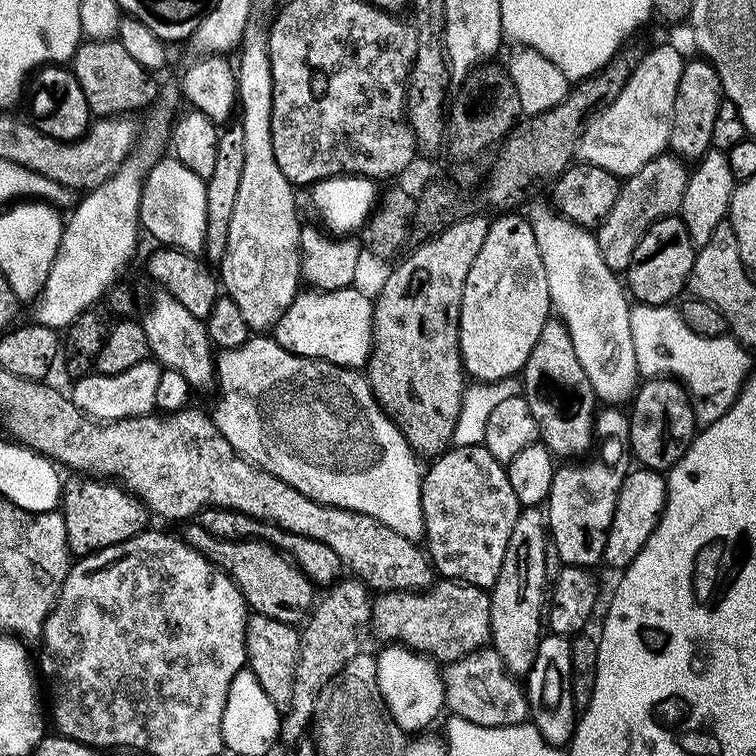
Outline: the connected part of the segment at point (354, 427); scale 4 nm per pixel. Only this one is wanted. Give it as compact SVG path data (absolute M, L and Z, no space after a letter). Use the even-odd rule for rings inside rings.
M256 334L248 337L240 347L222 350L217 355L214 378L222 389L222 402L216 403L214 410L211 409L212 422L224 433L237 455L280 478L286 486L298 490L299 495L320 505L346 508L373 516L378 523L385 524L407 540L419 541L423 537L421 461L392 417L373 397L372 386L363 373L356 370L343 372L325 360L294 355L281 347L275 337ZM248 390L262 390L262 425L256 422L260 414L252 406L252 396Z

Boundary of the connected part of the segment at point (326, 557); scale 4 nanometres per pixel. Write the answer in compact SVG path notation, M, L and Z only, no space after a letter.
M205 508L203 512L199 513L198 523L211 536L221 540L250 540L255 538L271 544L273 548L289 557L292 563L312 581L313 585L332 584L339 578L340 572L342 573L338 554L334 554L334 550L330 550L330 546L326 546L326 542L318 542L309 536L285 532L283 528L278 528L271 522L253 520L252 517L241 512L234 512L231 508Z

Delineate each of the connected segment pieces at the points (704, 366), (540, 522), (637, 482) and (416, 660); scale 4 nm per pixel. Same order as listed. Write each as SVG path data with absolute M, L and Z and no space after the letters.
M637 303L630 311L630 334L634 338L637 369L648 378L669 375L679 380L695 397L696 419L704 426L728 412L750 372L749 353L731 335L706 338L694 334L672 306Z
M524 508L514 522L514 530L510 530L502 570L490 589L490 644L502 658L504 667L513 674L527 674L536 660L536 647L542 639L540 624L542 628L546 620L546 589L550 584L548 556L550 560L545 513L540 508Z
M640 466L637 469L637 472L629 471L620 483L612 525L606 538L603 563L617 570L627 568L630 561L640 553L642 546L646 546L650 534L656 529L656 523L660 521L660 515L664 513L664 504L668 501L667 479L655 468Z
M384 646L376 656L376 681L380 687L380 695L384 697L384 707L389 717L394 718L401 733L416 732L424 728L440 711L445 711L444 677L437 661L405 646Z

